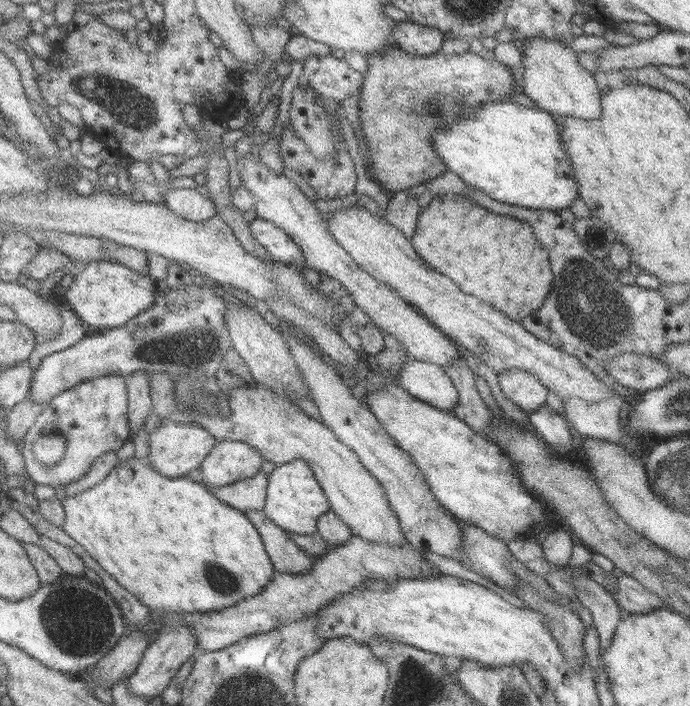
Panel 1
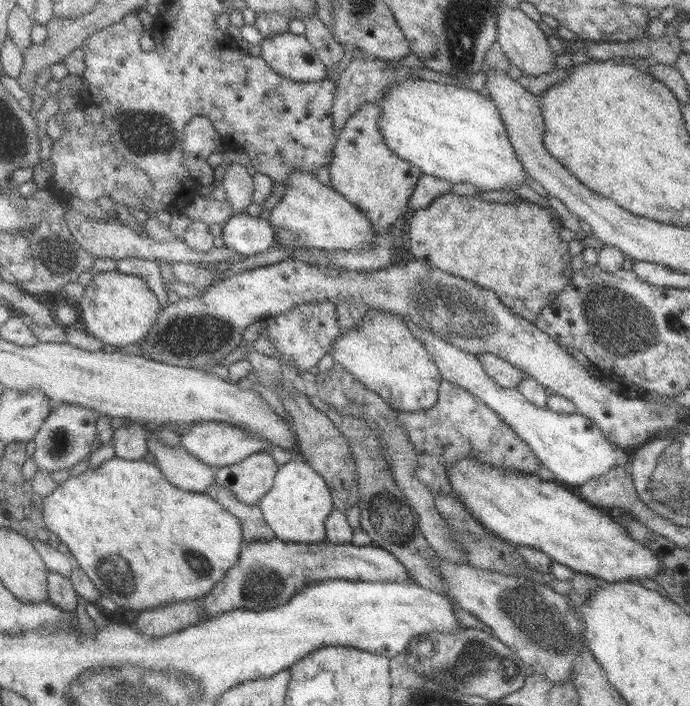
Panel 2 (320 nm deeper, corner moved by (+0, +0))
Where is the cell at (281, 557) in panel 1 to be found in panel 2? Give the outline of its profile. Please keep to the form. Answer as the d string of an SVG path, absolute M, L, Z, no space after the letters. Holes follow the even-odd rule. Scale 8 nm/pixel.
M219 482L212 486L209 494L242 520L242 525L245 527L245 540L248 543L271 541L278 538L276 531L270 527L260 505L252 506L244 502L232 490L225 488Z

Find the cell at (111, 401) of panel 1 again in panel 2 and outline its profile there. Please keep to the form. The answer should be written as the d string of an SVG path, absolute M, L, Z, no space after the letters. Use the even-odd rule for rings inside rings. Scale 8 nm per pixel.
M67 403L54 410L35 438L37 452L34 459L42 470L54 474L56 470L71 470L80 464L88 455L100 448L98 438L98 418L102 413L84 406Z

